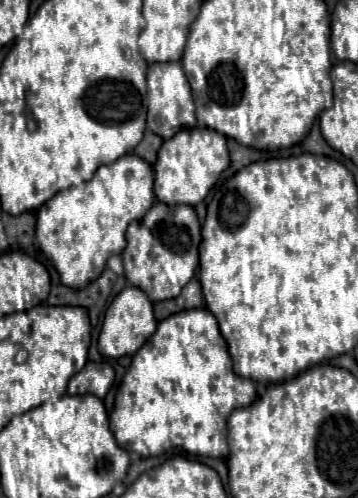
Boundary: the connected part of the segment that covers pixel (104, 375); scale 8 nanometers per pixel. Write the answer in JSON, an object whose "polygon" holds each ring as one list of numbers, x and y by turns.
{"polygon":[[87,361,87,365,77,375,73,375,73,379,69,381,67,393,71,395,93,393,103,399,107,389,113,383,113,377,115,377,115,371,107,361,101,361,101,363]]}

